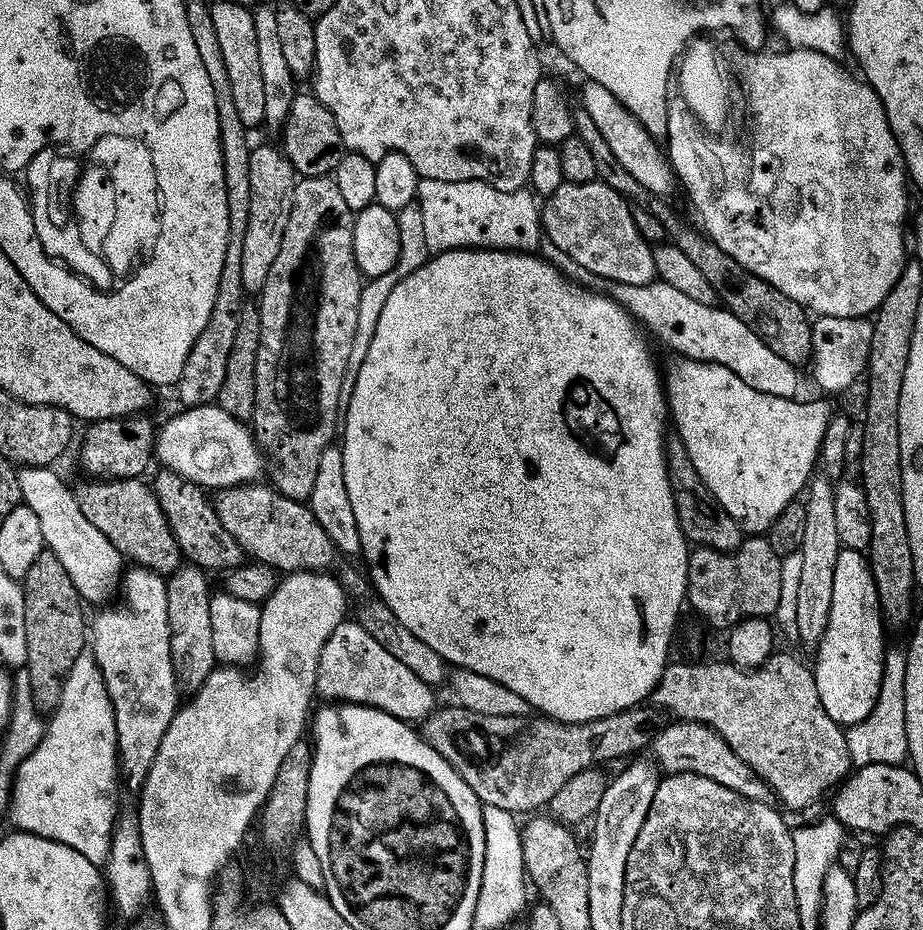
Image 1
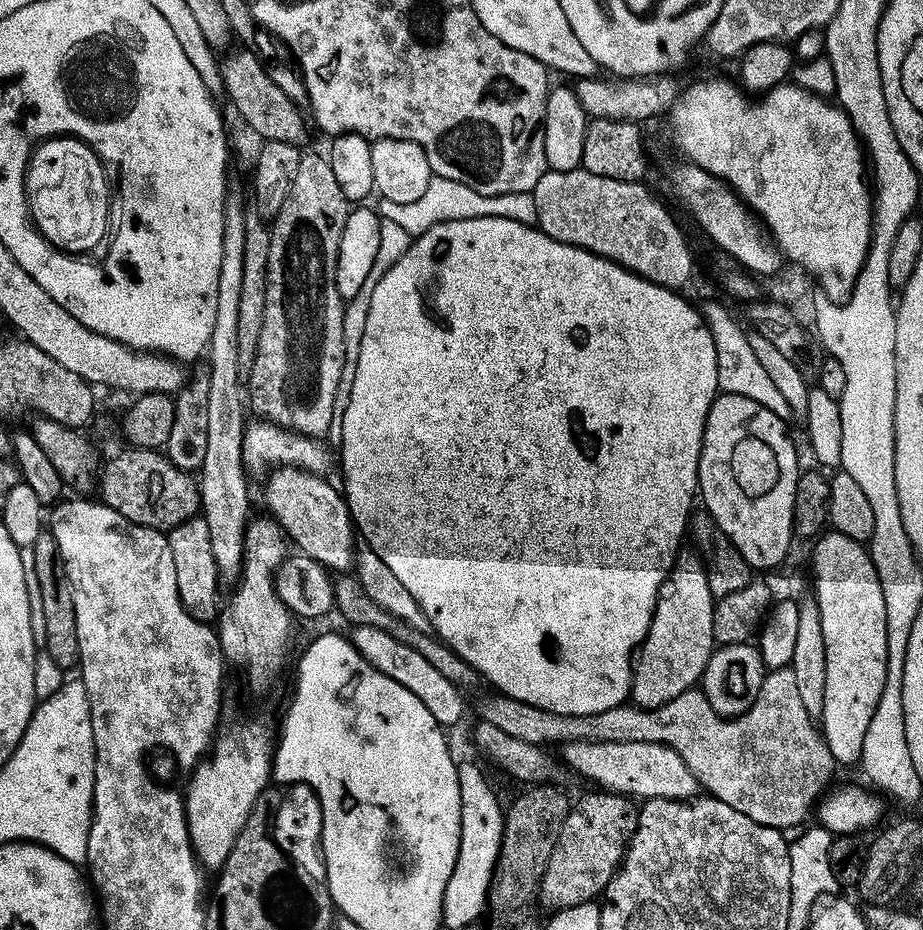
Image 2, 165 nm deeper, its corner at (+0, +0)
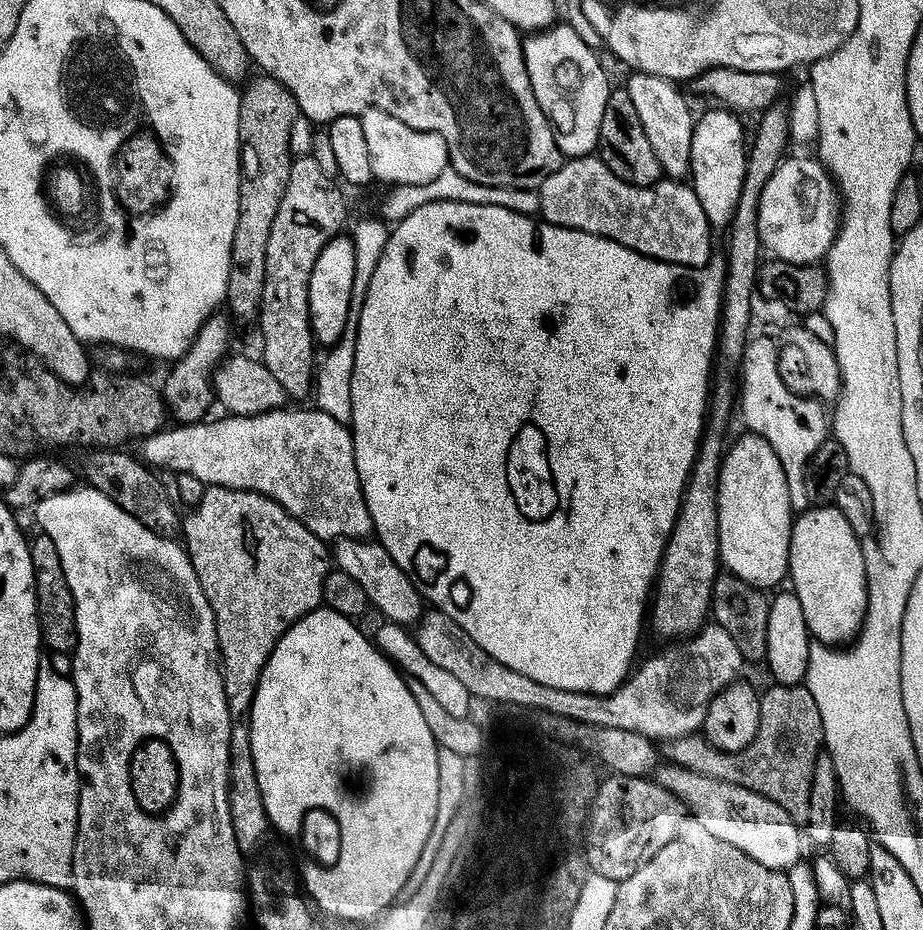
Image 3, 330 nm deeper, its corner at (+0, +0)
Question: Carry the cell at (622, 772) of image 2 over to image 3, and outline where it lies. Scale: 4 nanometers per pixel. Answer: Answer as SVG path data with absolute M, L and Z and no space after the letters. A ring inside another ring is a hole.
M667 763L657 771L656 780L658 783L675 795L683 807L694 816L695 825L704 830L709 831L714 838L719 838L722 842L727 842L738 850L742 850L744 854L752 858L756 862L760 862L762 866L768 869L778 869L787 871L793 865L801 861L802 842L804 838L796 826L797 821L783 810L778 802L773 799L766 798L765 795L760 795L756 791L750 790L748 787L738 786L736 783L726 782L722 779L712 779L708 775L698 775L696 772L690 771L688 768L683 768L680 765Z

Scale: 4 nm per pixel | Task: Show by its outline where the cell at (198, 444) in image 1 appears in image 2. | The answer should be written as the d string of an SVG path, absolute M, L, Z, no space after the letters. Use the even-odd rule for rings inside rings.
M280 466L268 480L268 508L283 528L285 536L303 555L314 558L325 568L348 574L354 568L354 549L358 533L352 523L348 501L341 489L324 481L323 475L302 468Z

